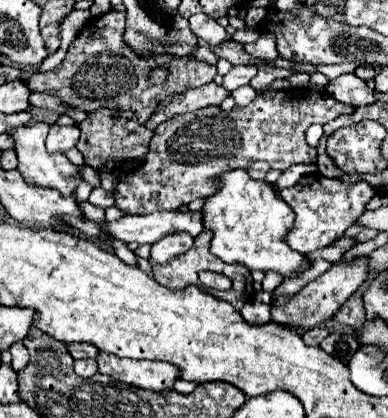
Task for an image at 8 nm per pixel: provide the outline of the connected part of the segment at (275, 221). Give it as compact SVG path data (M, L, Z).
M234 170L220 176L220 190L206 198L202 208L206 230L214 232L212 254L224 262L238 262L250 272L278 272L284 278L300 278L310 266L304 254L292 250L286 234L292 230L294 212L264 180L248 178L246 170Z

